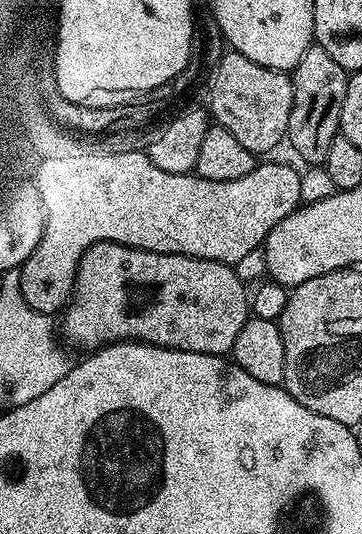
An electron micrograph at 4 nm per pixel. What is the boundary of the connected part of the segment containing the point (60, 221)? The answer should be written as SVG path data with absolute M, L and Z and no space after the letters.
M104 150L99 154L46 158L38 164L36 169L38 170L36 177L34 177L34 183L38 194L42 198L44 229L38 246L34 246L34 254L30 254L30 258L26 258L26 262L20 265L18 271L20 273L20 293L24 295L24 300L31 308L38 310L46 317L51 317L53 315L52 312L57 311L56 313L59 313L71 301L72 288L76 285L76 271L80 265L82 254L86 254L86 250L90 250L90 246L94 246L98 242L114 242L115 244L125 244L131 248L178 254L179 256L193 256L199 260L213 260L219 264L231 264L234 266L238 262L238 258L257 251L270 234L270 230L274 230L274 226L278 226L278 222L282 222L282 218L286 218L294 209L301 207L302 204L300 198L301 173L299 171L295 172L288 164L264 164L264 162L260 162L257 163L254 170L250 170L250 174L245 174L243 178L234 178L230 182L214 182L195 174L186 176L182 174L166 174L166 170L158 170L158 166L154 166L154 162L148 156L147 151L116 153L113 150L107 150L107 152Z

